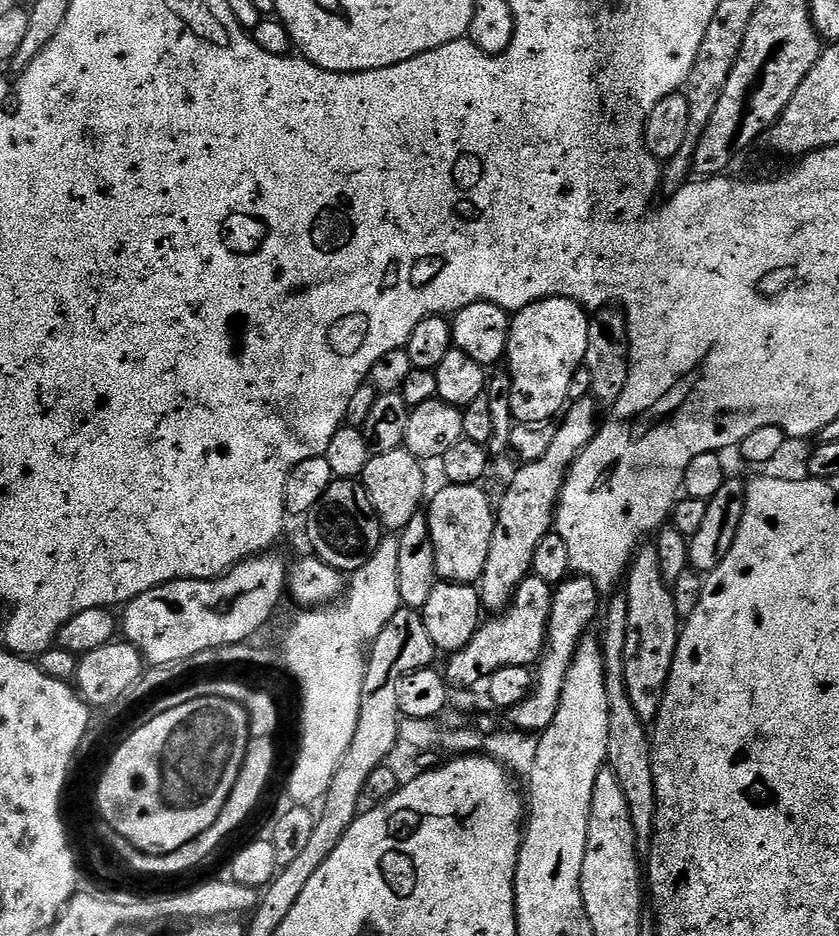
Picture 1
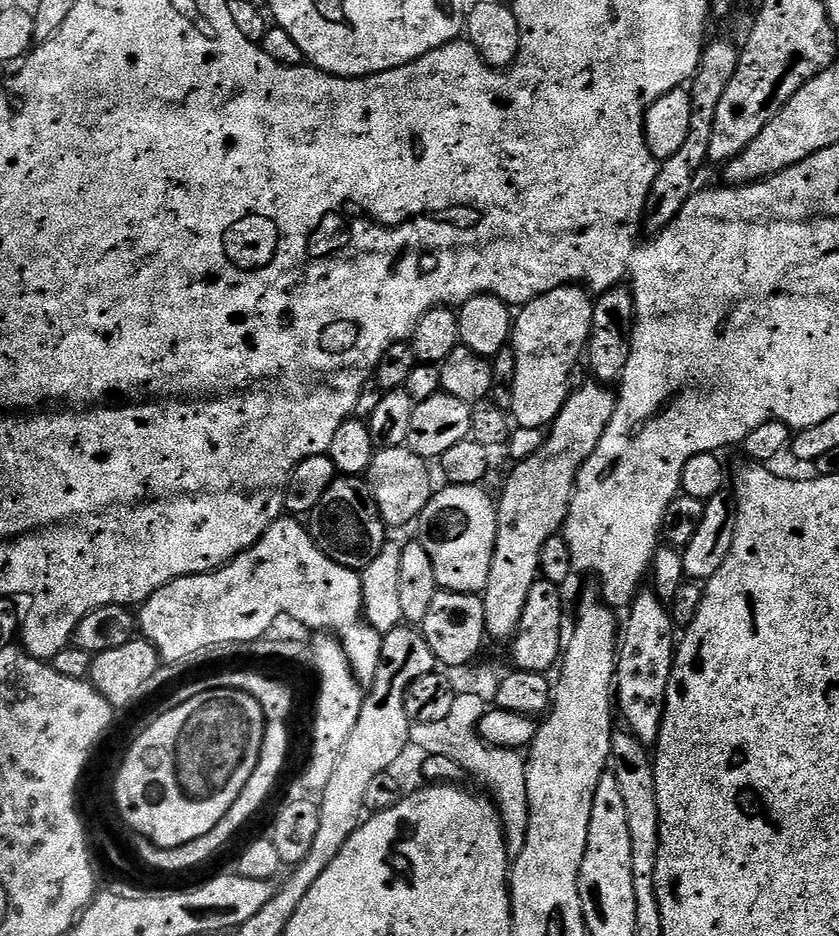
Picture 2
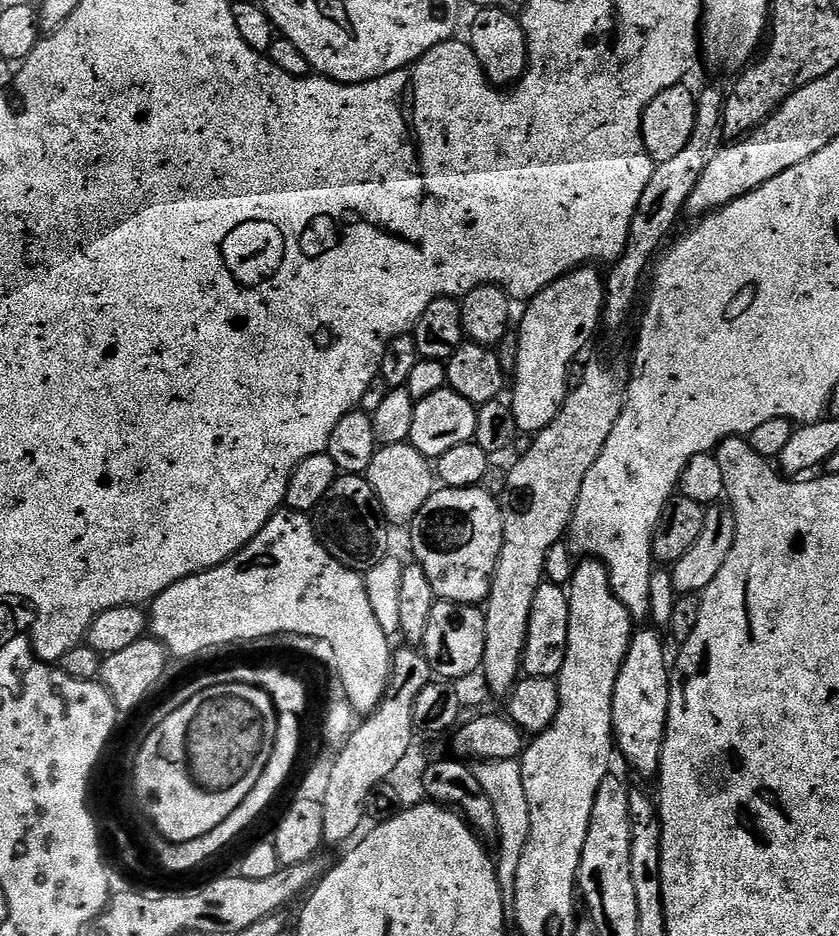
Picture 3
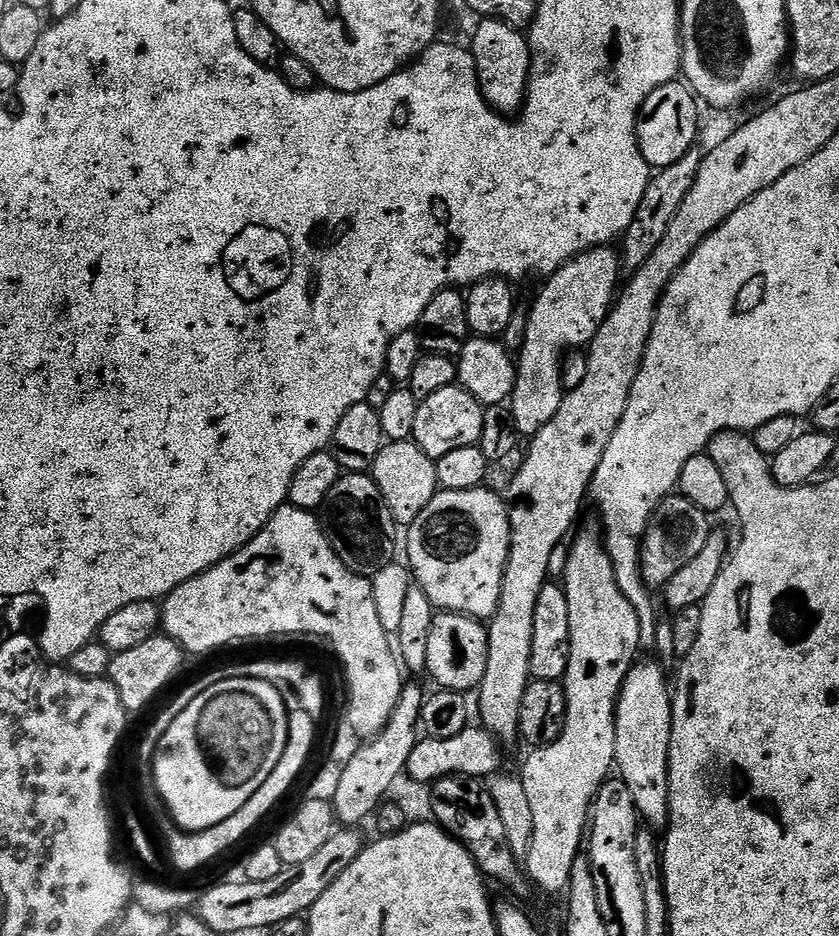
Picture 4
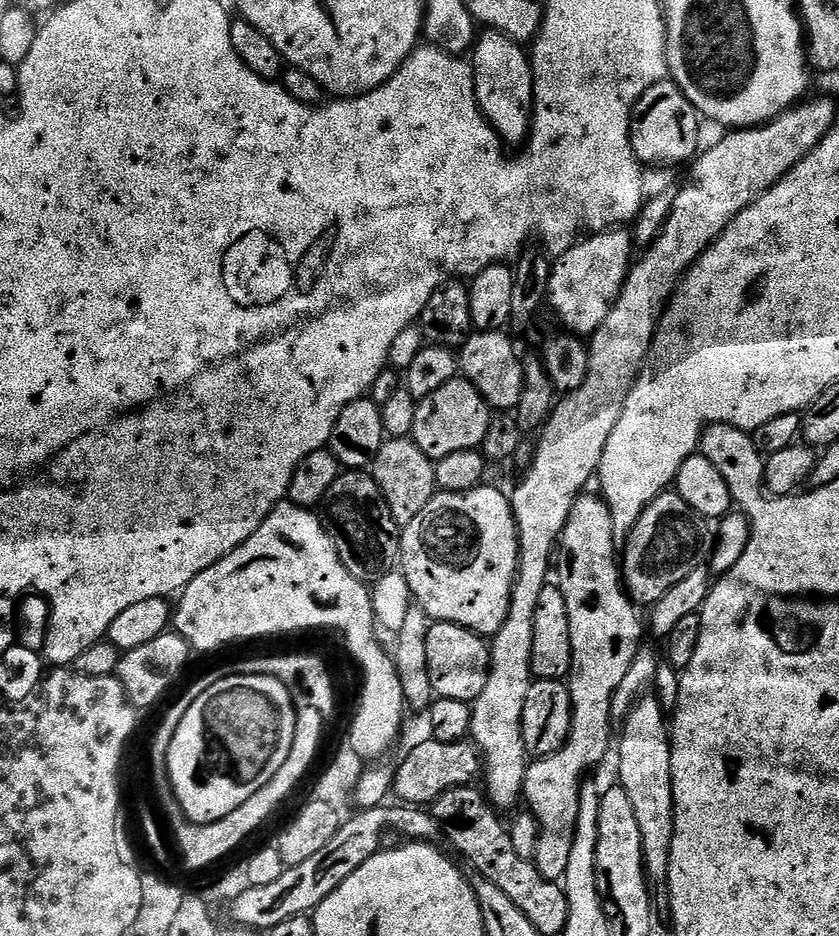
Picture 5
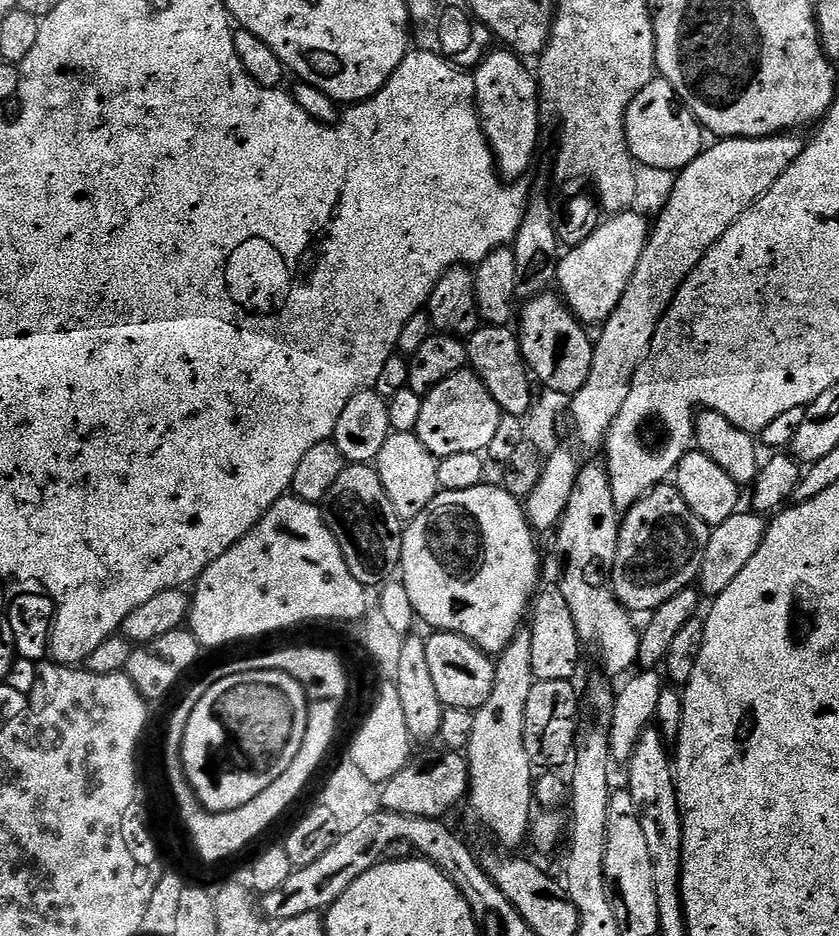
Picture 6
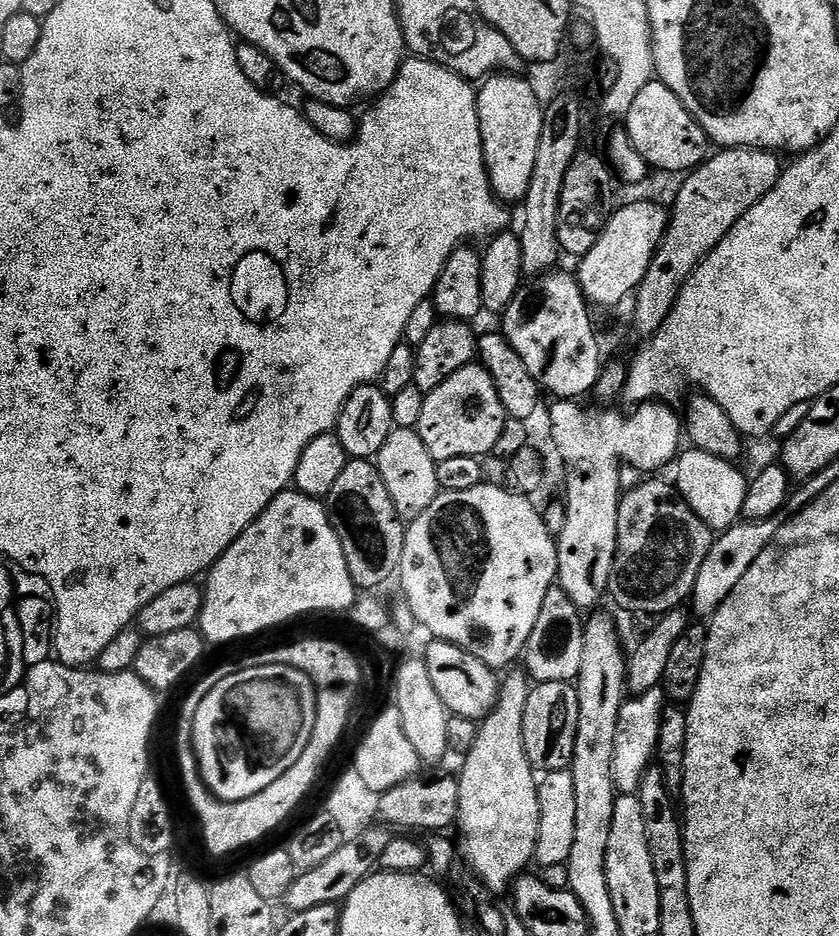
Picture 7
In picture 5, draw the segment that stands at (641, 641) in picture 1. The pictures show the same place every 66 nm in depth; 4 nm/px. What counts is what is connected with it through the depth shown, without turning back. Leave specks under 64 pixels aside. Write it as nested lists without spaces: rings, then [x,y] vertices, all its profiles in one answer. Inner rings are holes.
[[[648,694],[636,701],[636,707],[633,708],[632,713],[628,719],[623,721],[621,730],[618,732],[618,744],[620,740],[620,780],[618,786],[622,790],[626,790],[626,794],[630,798],[630,802],[634,806],[634,815],[638,822],[638,831],[642,834],[642,850],[644,851],[644,867],[645,871],[651,876],[653,881],[660,880],[660,882],[668,879],[668,855],[670,854],[670,846],[674,842],[674,786],[672,785],[672,741],[670,739],[670,724],[666,719],[664,708],[656,701],[655,695]]]

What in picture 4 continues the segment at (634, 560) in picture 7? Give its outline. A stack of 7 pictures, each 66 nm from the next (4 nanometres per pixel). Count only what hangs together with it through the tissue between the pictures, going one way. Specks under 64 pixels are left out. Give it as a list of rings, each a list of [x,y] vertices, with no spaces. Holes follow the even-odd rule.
[[[679,494],[666,496],[664,501],[654,510],[648,519],[646,534],[640,542],[640,577],[649,589],[660,590],[682,566],[686,566],[706,546],[706,538],[710,531],[709,513],[703,512],[694,502]]]

